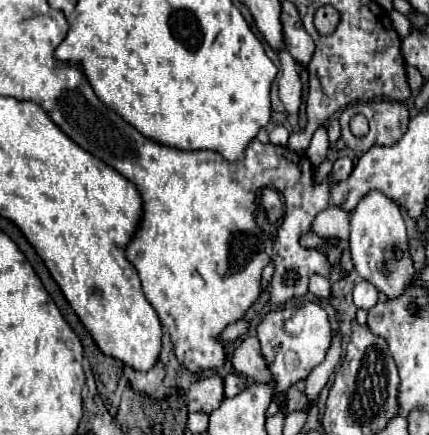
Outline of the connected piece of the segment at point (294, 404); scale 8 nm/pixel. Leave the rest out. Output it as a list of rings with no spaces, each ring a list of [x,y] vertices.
[[[300,380],[298,384],[294,384],[290,390],[288,390],[288,404],[284,408],[284,412],[294,412],[294,410],[304,410],[304,412],[310,412],[310,402],[304,394],[304,388],[306,388],[306,382]]]

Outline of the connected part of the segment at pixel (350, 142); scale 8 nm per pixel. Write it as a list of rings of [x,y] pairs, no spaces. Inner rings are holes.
[[[376,100],[376,102],[366,102],[366,104],[356,104],[356,106],[346,106],[340,114],[340,126],[342,126],[342,140],[346,142],[348,148],[354,152],[364,154],[368,148],[372,148],[376,142],[380,146],[392,146],[396,144],[406,128],[408,128],[408,110],[400,102],[390,102],[390,100]],[[354,114],[364,114],[370,124],[370,132],[362,138],[356,138],[350,132],[350,118]]]

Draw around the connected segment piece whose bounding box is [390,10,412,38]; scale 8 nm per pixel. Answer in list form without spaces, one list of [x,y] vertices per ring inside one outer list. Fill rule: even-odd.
[[[392,10],[390,18],[392,18],[392,24],[394,24],[396,32],[398,32],[402,38],[404,38],[404,36],[408,36],[408,34],[412,32],[412,24],[410,24],[410,20],[408,20],[404,14],[400,14],[400,12]]]

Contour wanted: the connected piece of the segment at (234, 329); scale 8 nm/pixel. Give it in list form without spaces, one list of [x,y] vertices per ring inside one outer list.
[[[238,320],[236,324],[230,324],[230,326],[222,332],[222,340],[224,340],[224,342],[236,342],[236,340],[240,340],[240,338],[246,334],[248,328],[250,328],[250,322],[248,322],[248,320]]]

